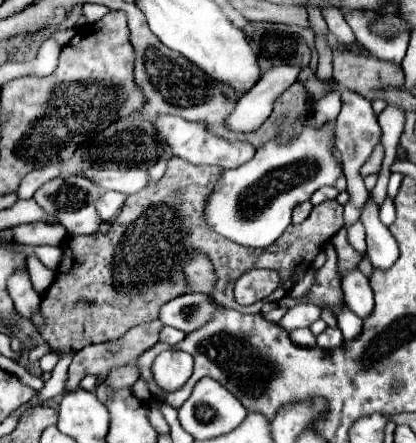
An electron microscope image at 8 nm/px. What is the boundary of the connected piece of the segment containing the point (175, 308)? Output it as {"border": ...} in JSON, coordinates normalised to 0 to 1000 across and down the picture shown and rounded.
{"border":[[[440,664],[387,691],[382,722],[397,736],[416,736],[454,754],[483,740],[512,713],[512,695],[517,691],[502,686],[488,664]]]}

